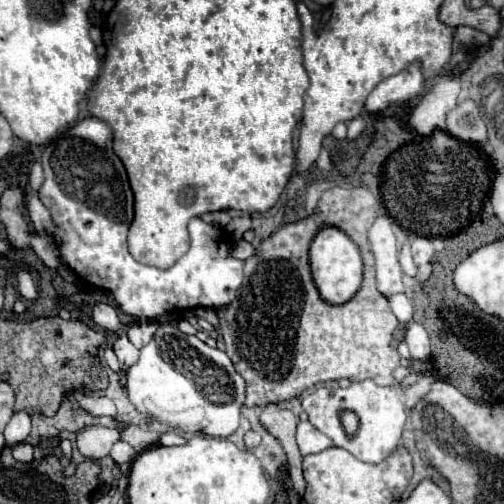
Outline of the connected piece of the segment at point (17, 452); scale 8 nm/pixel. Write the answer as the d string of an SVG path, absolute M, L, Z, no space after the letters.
M18 443L12 447L12 455L20 463L30 463L30 445L28 443Z

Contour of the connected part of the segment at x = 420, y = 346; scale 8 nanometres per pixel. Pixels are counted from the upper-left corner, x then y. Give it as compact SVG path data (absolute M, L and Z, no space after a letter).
M408 323L406 343L410 347L412 359L428 359L430 357L430 337L420 323Z

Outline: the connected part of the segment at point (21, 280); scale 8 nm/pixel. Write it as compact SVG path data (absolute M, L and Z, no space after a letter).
M24 269L18 273L18 293L24 301L34 301L38 297L36 295L36 285L34 285L30 273L24 271Z

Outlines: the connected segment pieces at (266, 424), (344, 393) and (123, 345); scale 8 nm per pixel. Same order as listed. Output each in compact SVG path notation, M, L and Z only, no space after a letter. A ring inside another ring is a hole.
M268 403L262 409L260 423L270 435L274 435L280 441L280 445L286 453L288 465L290 465L290 477L292 477L292 483L294 483L294 491L298 495L302 495L304 487L306 487L306 481L302 477L302 455L300 455L298 445L296 445L298 419L294 417L292 411L282 409L276 403Z
M420 375L416 383L408 387L380 387L370 379L364 381L354 381L350 387L340 389L340 387L320 387L312 395L302 399L302 409L308 413L308 421L320 429L324 435L328 435L334 443L334 447L350 451L354 457L358 457L364 463L380 463L388 455L392 455L400 443L404 425L408 421L410 409L422 401L428 393L432 383L438 379L434 375ZM342 411L352 411L358 417L358 431L354 435L348 435L344 431L344 425L340 421Z
M124 333L116 339L112 349L114 349L116 357L120 359L120 363L124 363L126 367L130 367L130 365L134 365L138 361L138 349L128 341L128 337Z

